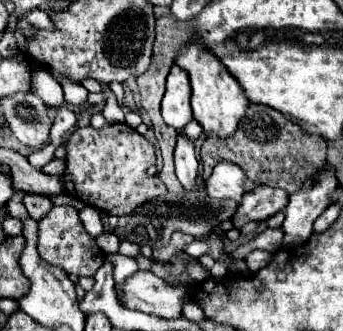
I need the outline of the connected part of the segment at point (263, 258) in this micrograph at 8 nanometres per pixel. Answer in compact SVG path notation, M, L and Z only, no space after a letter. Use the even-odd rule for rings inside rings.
M255 249L255 251L251 251L249 255L247 255L247 263L249 263L249 267L251 267L251 271L255 273L255 271L259 271L261 267L265 267L265 265L269 265L271 263L271 259L273 259L273 255L275 253L269 253L269 251L261 251L261 249Z

